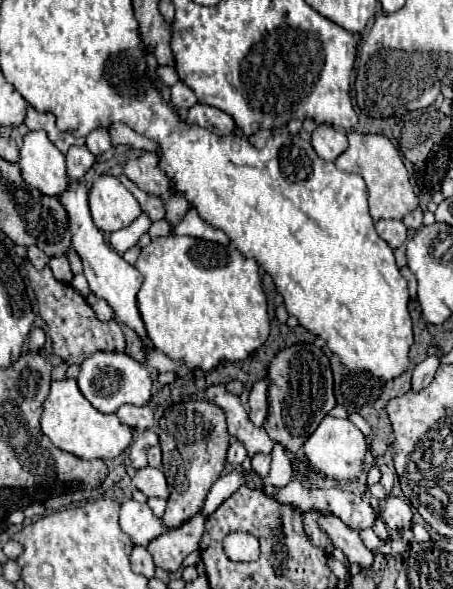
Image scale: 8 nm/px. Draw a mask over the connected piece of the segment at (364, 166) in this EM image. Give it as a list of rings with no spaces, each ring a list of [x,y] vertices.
[[[350,132],[348,134],[348,148],[336,158],[336,168],[344,172],[354,172],[360,174],[368,186],[370,192],[370,214],[374,220],[380,218],[394,218],[402,220],[408,212],[418,208],[418,198],[410,186],[410,176],[408,170],[394,148],[394,144],[380,134],[358,134]]]

